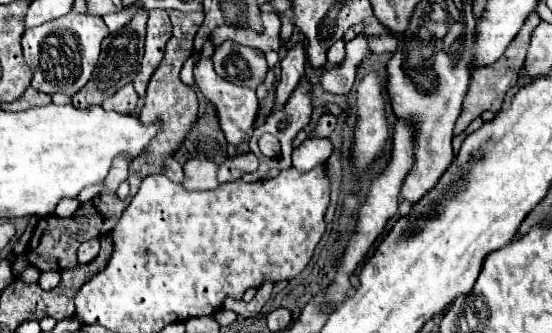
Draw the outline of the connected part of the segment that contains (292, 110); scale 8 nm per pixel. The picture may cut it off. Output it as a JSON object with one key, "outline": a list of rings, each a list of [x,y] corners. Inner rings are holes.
{"outline":[[[303,81],[293,91],[289,101],[281,109],[277,109],[273,115],[269,115],[263,125],[255,127],[255,131],[253,131],[251,139],[249,139],[249,147],[251,147],[251,151],[255,151],[261,157],[261,169],[257,173],[253,173],[253,175],[247,175],[245,179],[255,181],[269,169],[283,171],[283,169],[291,167],[291,153],[293,153],[291,143],[293,143],[295,135],[311,119],[311,95],[309,95],[309,89],[311,89],[311,85],[307,81]],[[263,133],[271,133],[281,141],[281,153],[277,157],[265,157],[259,151],[257,141],[259,141],[259,135],[263,135]]]}

